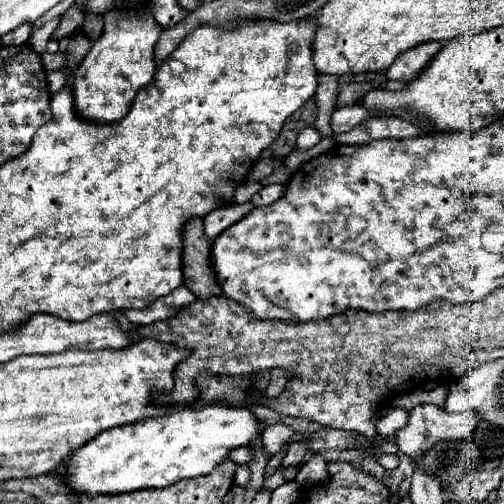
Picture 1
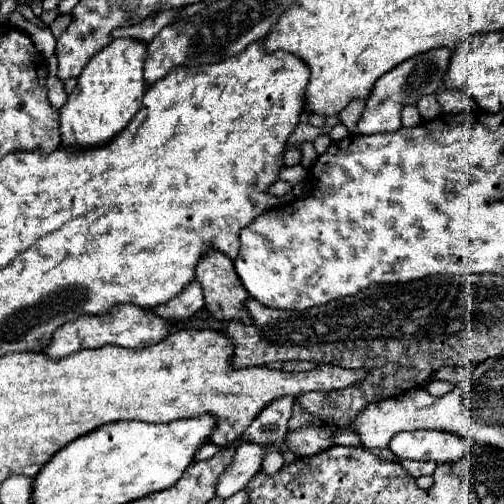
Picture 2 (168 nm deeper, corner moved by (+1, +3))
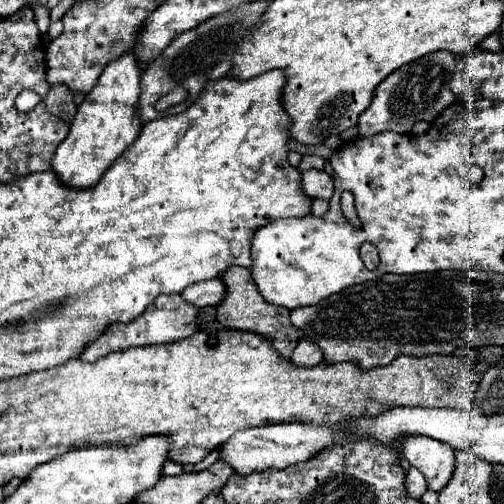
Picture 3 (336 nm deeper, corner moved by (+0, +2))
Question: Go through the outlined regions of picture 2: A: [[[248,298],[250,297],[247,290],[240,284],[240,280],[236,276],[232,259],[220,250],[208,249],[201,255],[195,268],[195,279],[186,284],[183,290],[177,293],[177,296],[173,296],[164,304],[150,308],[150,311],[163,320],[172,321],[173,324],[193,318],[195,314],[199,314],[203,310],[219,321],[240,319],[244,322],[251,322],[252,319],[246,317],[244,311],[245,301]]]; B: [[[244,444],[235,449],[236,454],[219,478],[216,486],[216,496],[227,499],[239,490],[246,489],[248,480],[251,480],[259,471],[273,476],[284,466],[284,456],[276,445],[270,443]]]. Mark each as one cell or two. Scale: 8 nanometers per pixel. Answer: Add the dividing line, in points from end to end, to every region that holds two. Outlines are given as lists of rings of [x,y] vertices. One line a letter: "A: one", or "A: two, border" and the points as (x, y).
A: two, border (195, 279), (203, 292), (204, 309)
B: two, border (273, 446), (262, 460), (262, 470)

